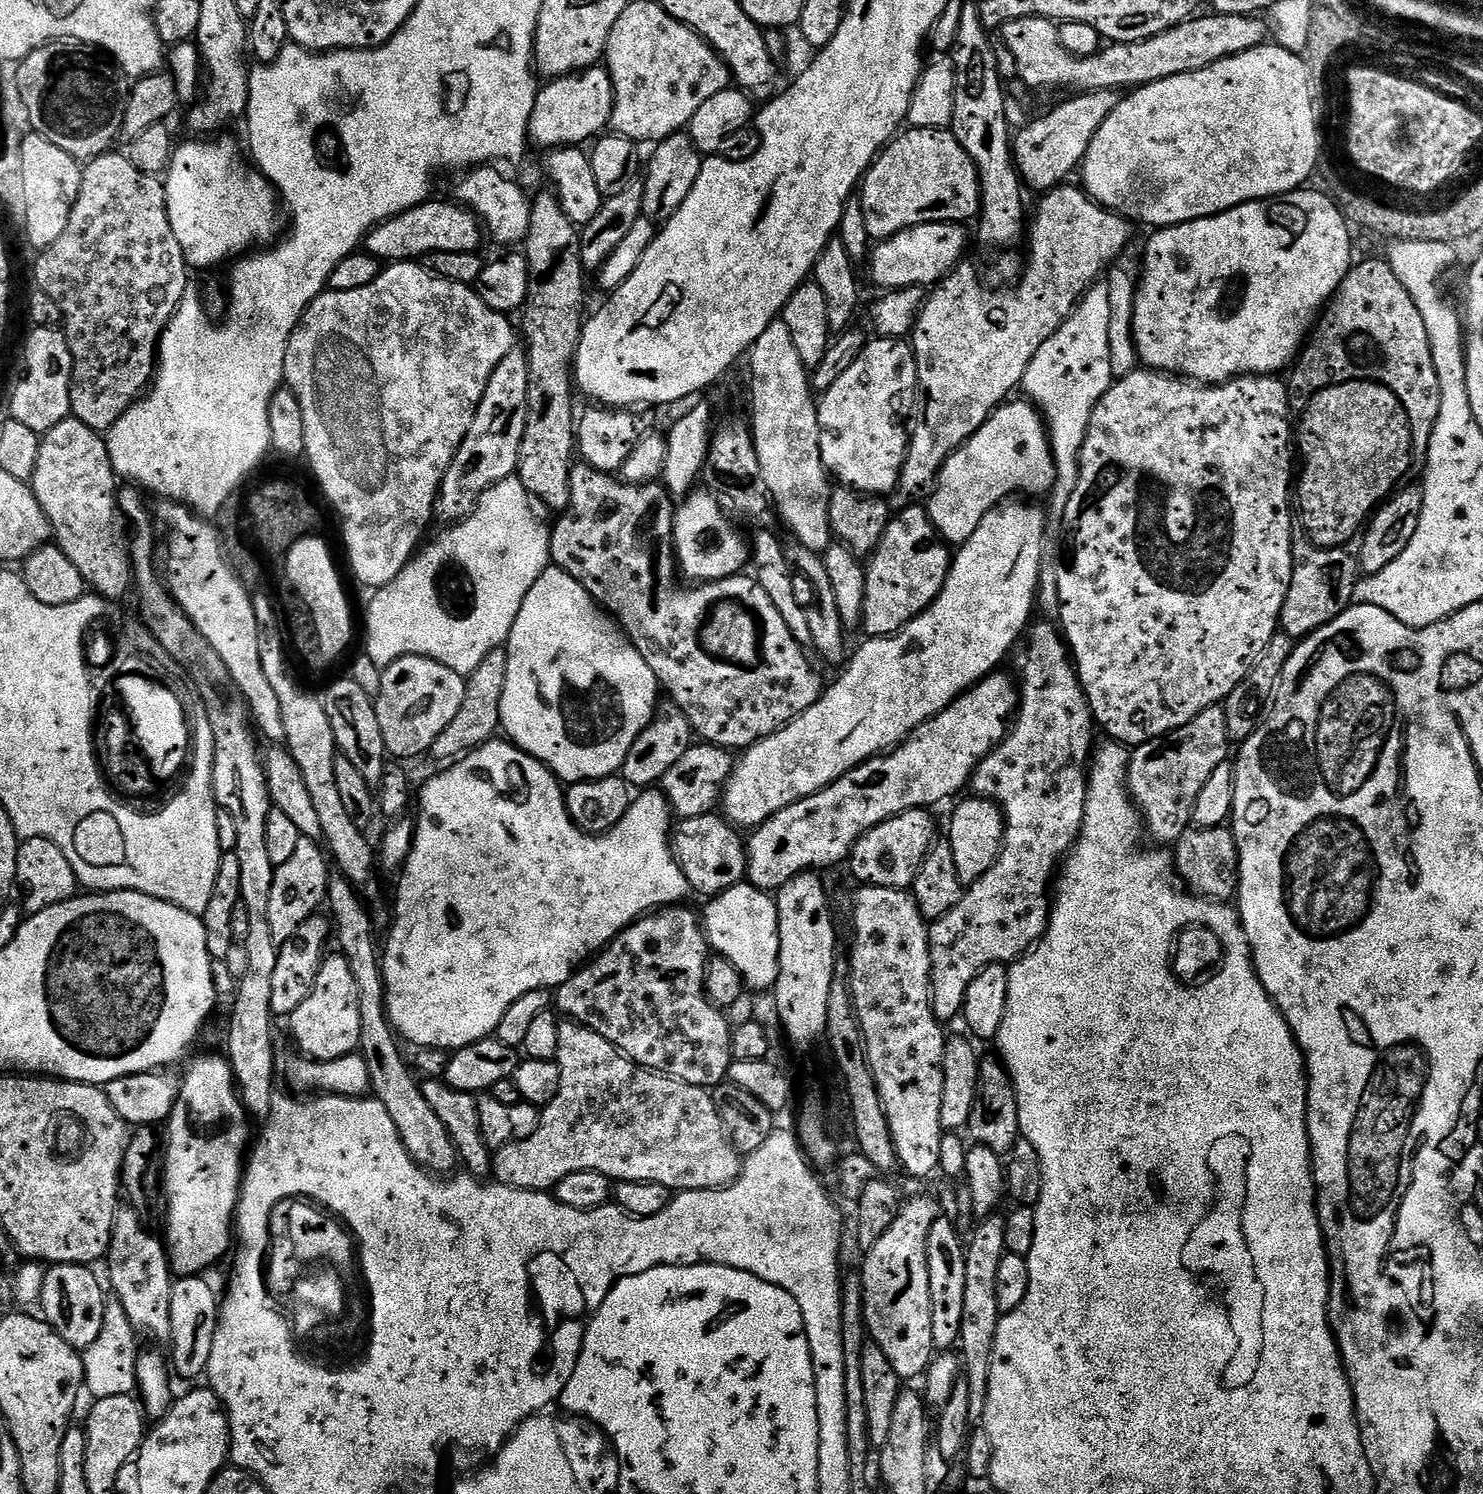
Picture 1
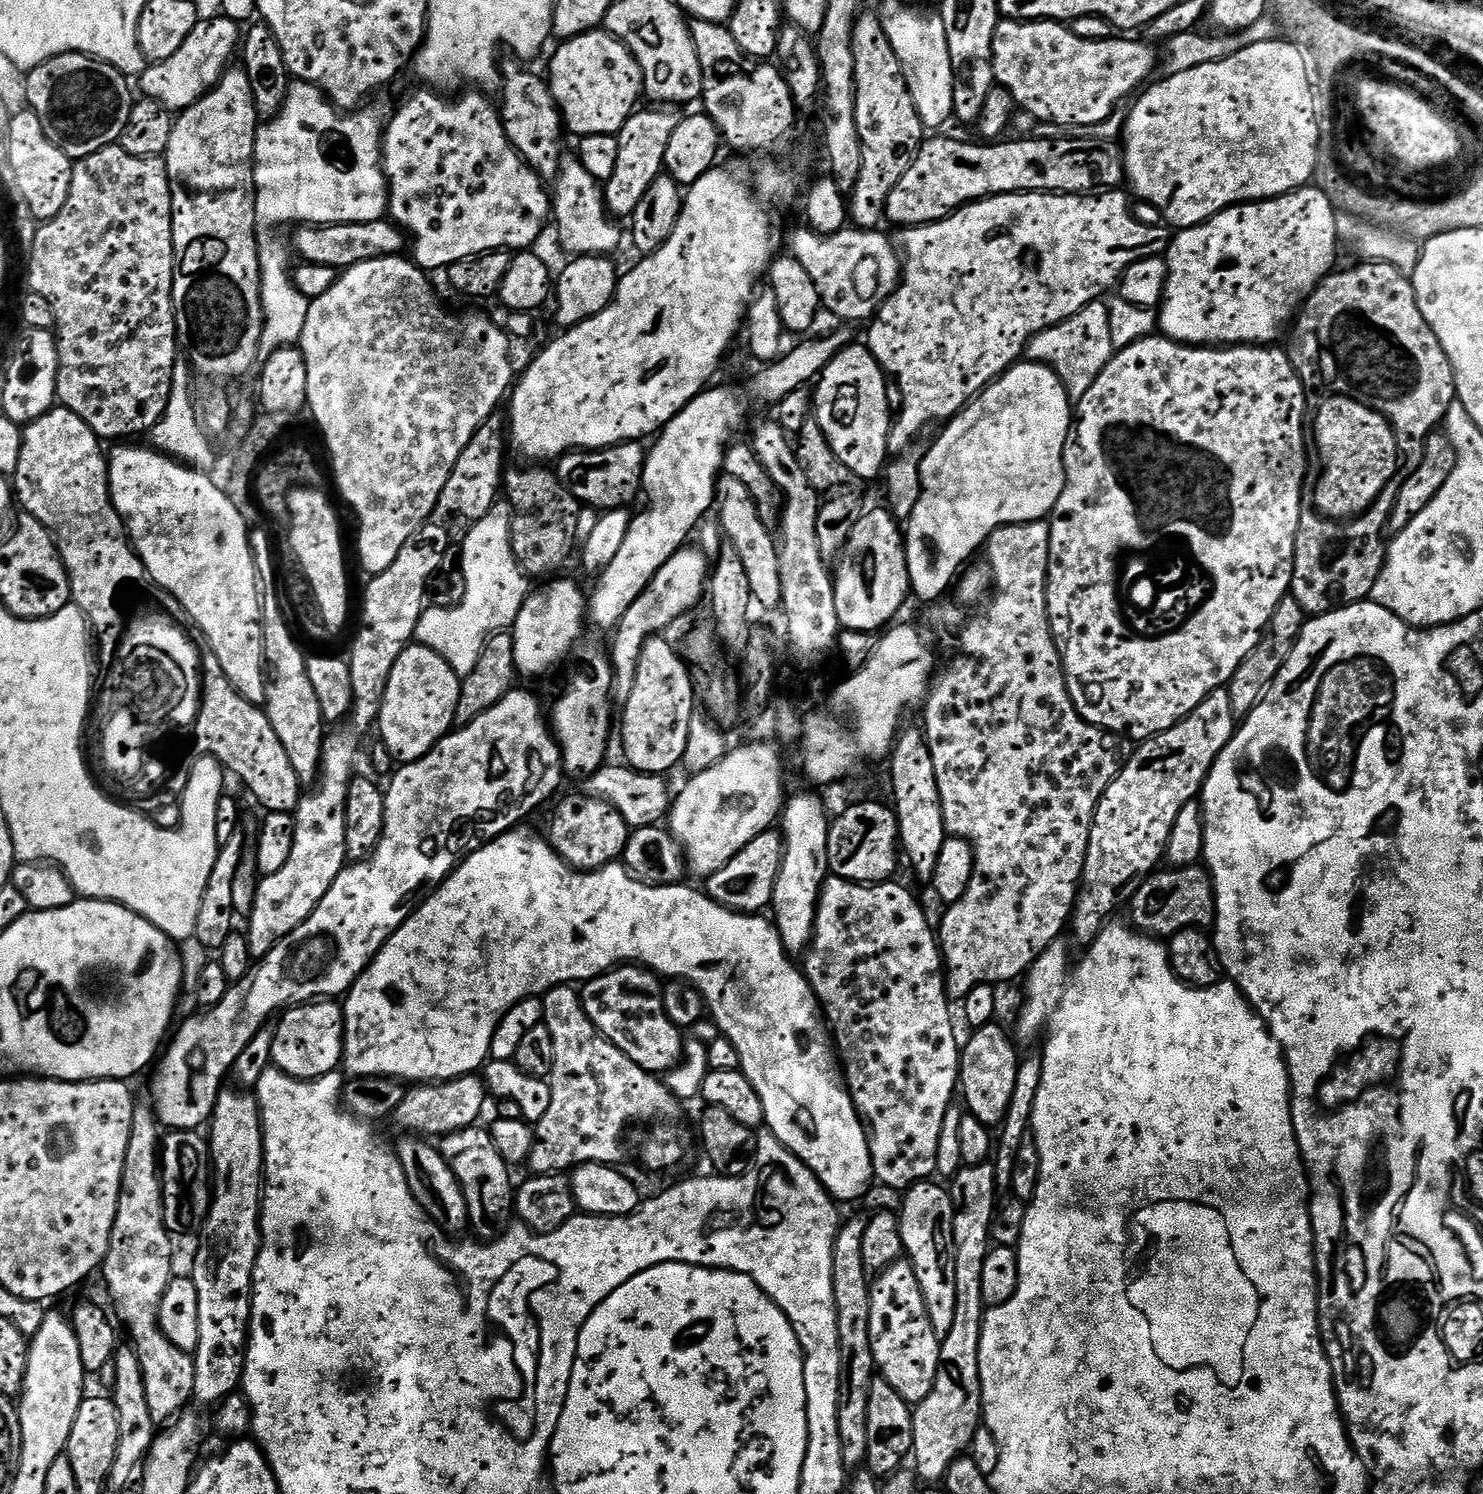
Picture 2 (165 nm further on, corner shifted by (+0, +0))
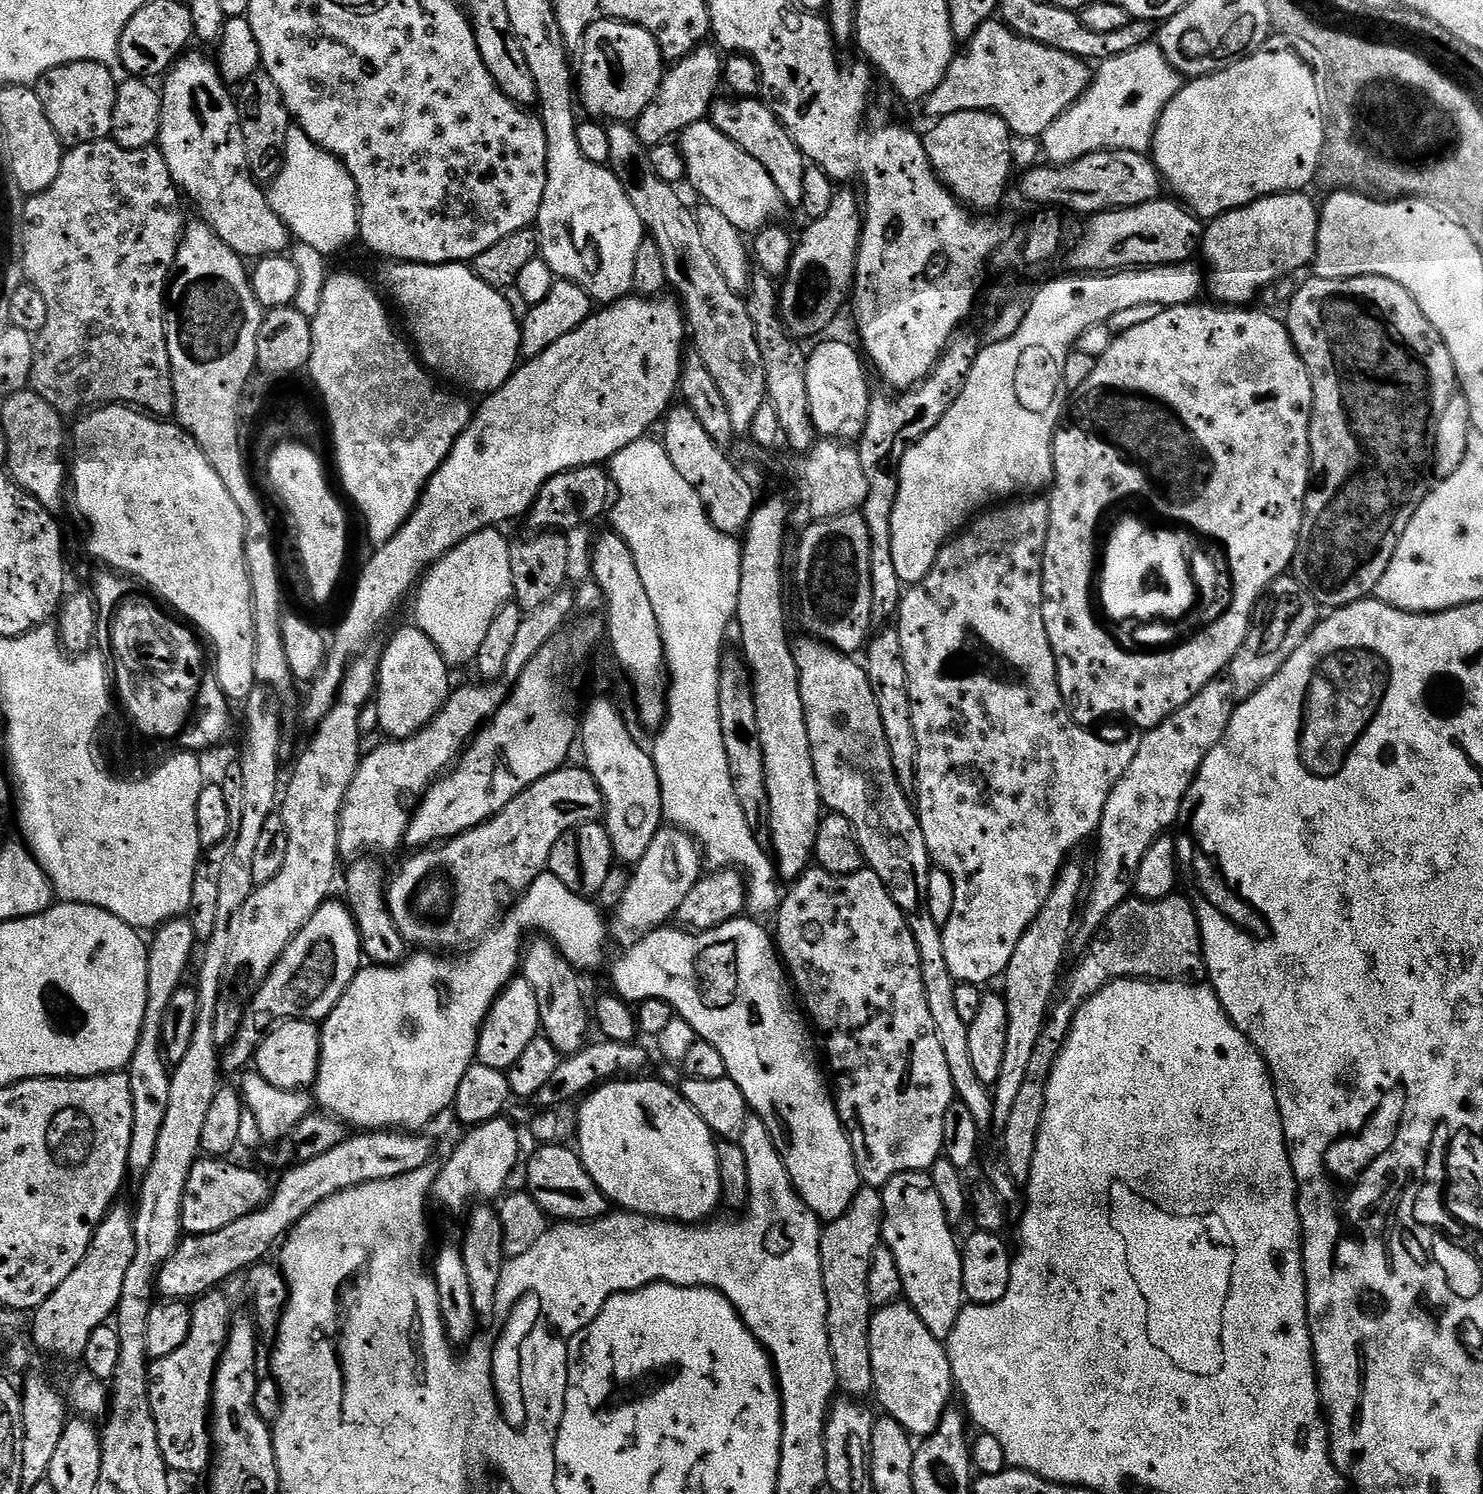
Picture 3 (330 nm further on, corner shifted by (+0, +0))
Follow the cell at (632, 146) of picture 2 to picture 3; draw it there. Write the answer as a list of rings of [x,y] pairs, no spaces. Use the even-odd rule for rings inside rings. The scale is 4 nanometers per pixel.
[[[701,46],[689,56],[675,61],[665,71],[658,94],[650,106],[634,121],[638,138],[646,146],[655,146],[671,141],[673,137],[689,128],[691,124],[705,119],[721,91],[724,78],[724,60],[715,47]]]

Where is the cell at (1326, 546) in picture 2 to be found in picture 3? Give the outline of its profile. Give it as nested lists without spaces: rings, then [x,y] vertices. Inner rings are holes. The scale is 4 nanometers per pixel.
[[[1313,275],[1311,279],[1301,288],[1297,287],[1293,291],[1292,299],[1286,304],[1288,333],[1294,342],[1296,352],[1310,374],[1312,383],[1312,417],[1310,418],[1312,470],[1308,493],[1304,499],[1304,521],[1300,527],[1300,537],[1290,572],[1316,599],[1317,605],[1335,610],[1350,606],[1359,600],[1367,600],[1375,593],[1378,582],[1382,582],[1382,574],[1386,574],[1386,566],[1390,566],[1390,558],[1394,558],[1394,550],[1398,550],[1398,542],[1402,542],[1402,534],[1406,534],[1406,526],[1410,526],[1410,518],[1414,518],[1418,506],[1428,497],[1430,483],[1428,484],[1424,475],[1430,472],[1436,420],[1442,414],[1442,410],[1446,410],[1452,397],[1457,395],[1458,381],[1454,362],[1450,358],[1450,350],[1446,350],[1446,342],[1442,342],[1438,330],[1430,326],[1426,314],[1422,314],[1422,306],[1418,306],[1412,295],[1402,286],[1398,286],[1398,282],[1390,282],[1390,278],[1381,276],[1331,280]]]

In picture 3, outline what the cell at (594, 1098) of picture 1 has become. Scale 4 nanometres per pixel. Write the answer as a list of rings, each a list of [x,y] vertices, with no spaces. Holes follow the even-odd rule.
[[[533,940],[536,941],[527,945],[522,956],[522,978],[534,986],[543,1035],[562,1054],[578,1052],[589,1039],[588,1024],[590,1028],[590,1004],[584,1001],[584,988],[580,985],[581,973],[556,949],[551,940]]]

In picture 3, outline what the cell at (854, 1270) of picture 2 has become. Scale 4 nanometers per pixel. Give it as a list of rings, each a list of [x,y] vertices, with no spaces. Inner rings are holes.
[[[861,1187],[856,1196],[850,1202],[850,1206],[842,1214],[842,1218],[825,1223],[820,1234],[820,1257],[822,1258],[822,1282],[826,1290],[826,1330],[828,1331],[828,1341],[830,1342],[830,1354],[834,1358],[834,1374],[836,1375],[836,1387],[841,1393],[845,1392],[845,1397],[851,1398],[856,1402],[864,1402],[873,1395],[874,1392],[874,1366],[870,1363],[870,1322],[872,1321],[873,1307],[870,1302],[869,1279],[870,1262],[874,1258],[874,1250],[881,1247],[882,1233],[884,1231],[884,1194],[879,1188]]]

